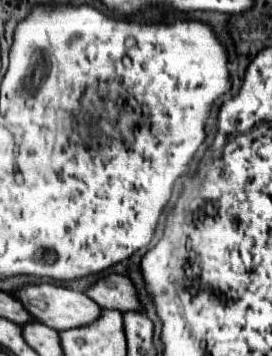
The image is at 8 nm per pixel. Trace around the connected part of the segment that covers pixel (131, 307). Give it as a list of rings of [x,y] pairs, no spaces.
[[[106,275],[98,279],[94,285],[88,287],[86,295],[96,301],[102,309],[116,309],[116,311],[136,311],[138,299],[136,289],[124,275]]]

